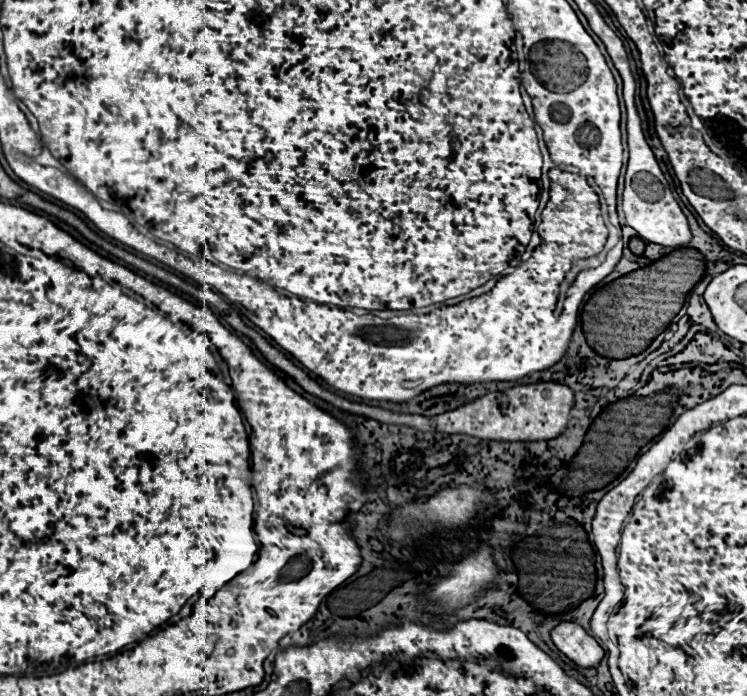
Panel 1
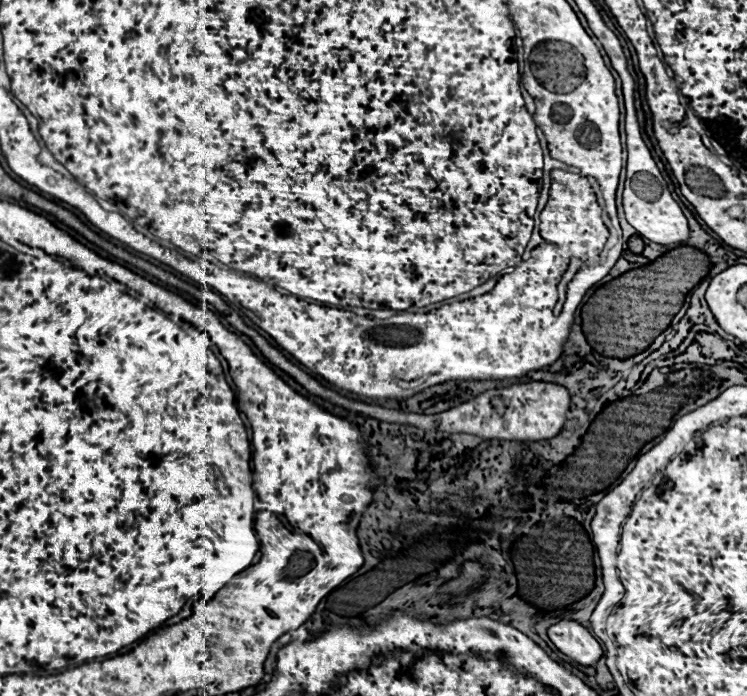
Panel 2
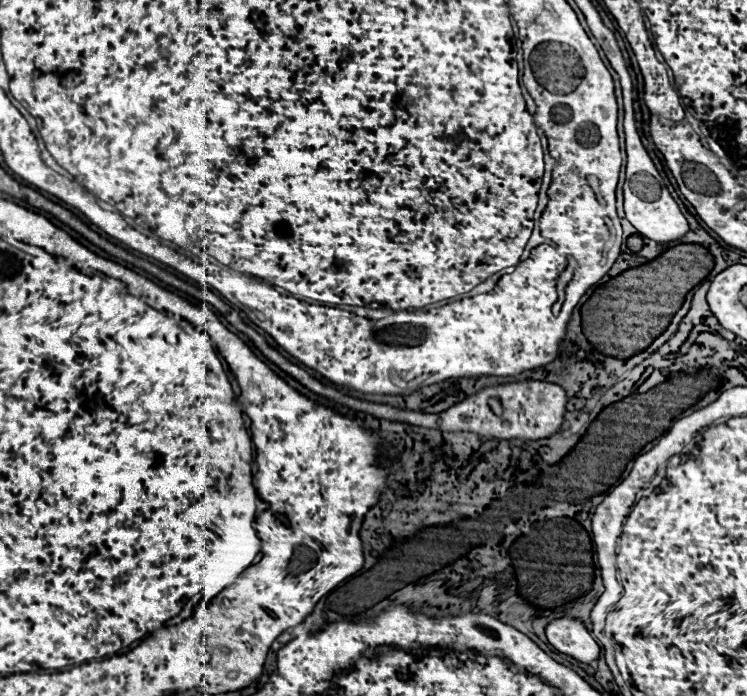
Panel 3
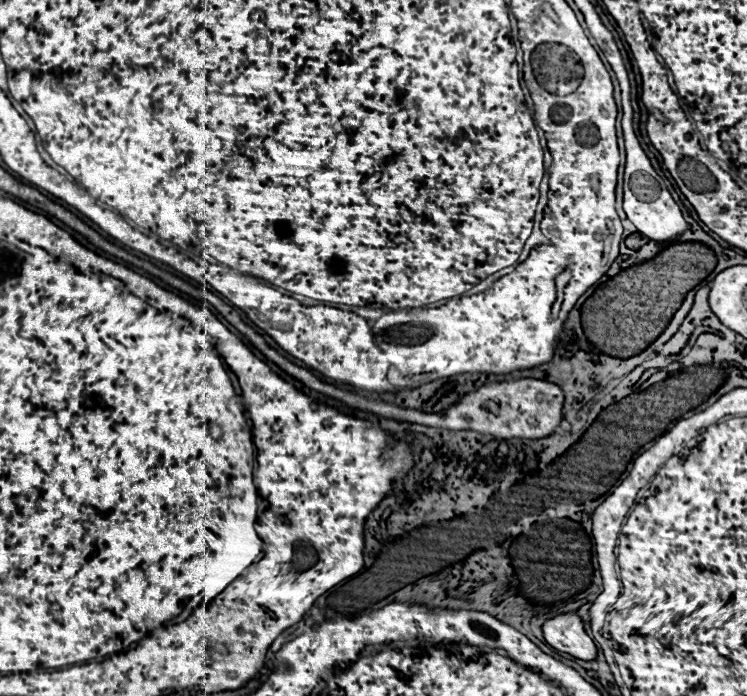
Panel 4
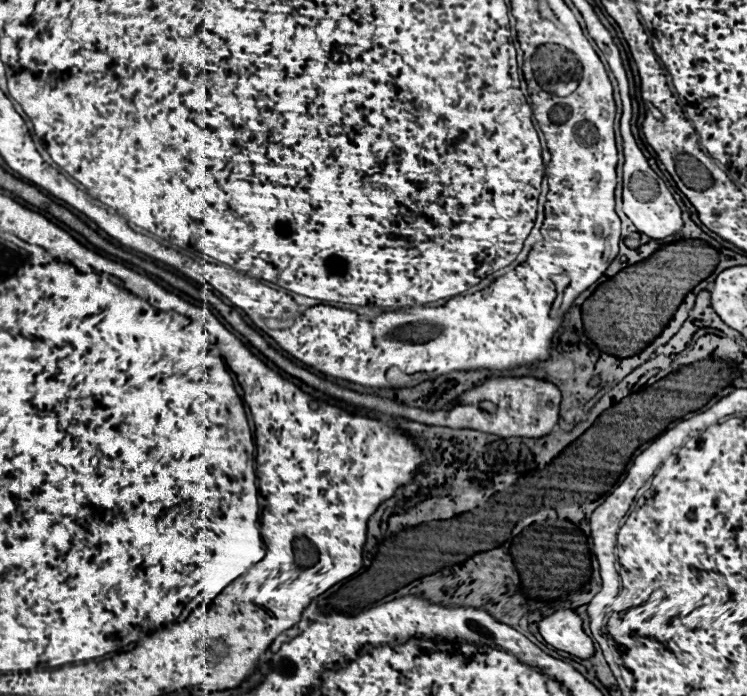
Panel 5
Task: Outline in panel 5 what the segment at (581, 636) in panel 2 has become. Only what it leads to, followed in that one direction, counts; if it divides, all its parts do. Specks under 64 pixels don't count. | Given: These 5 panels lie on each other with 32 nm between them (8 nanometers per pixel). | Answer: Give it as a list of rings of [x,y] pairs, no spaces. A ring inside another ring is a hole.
[[[558,608],[554,614],[544,616],[538,622],[538,630],[548,644],[578,658],[590,658],[594,654],[592,638],[582,630],[582,620],[568,608]]]

